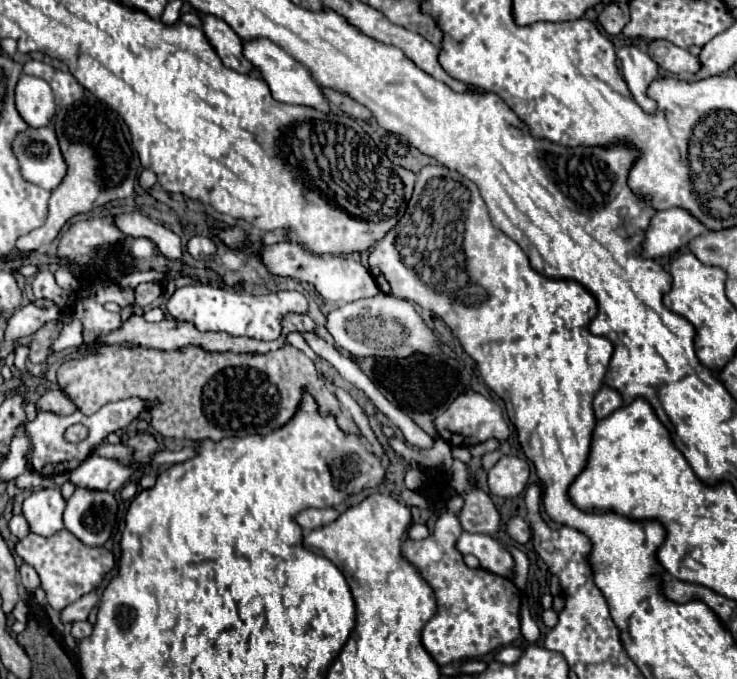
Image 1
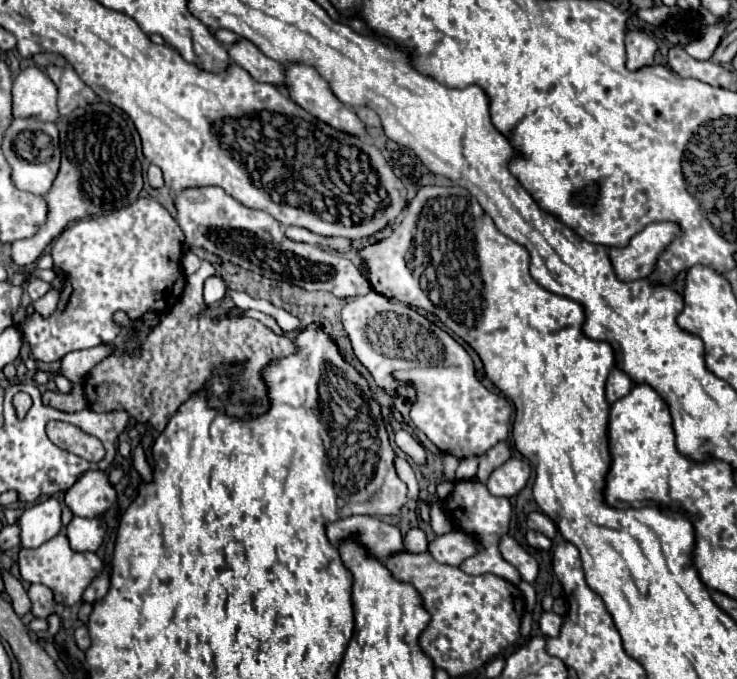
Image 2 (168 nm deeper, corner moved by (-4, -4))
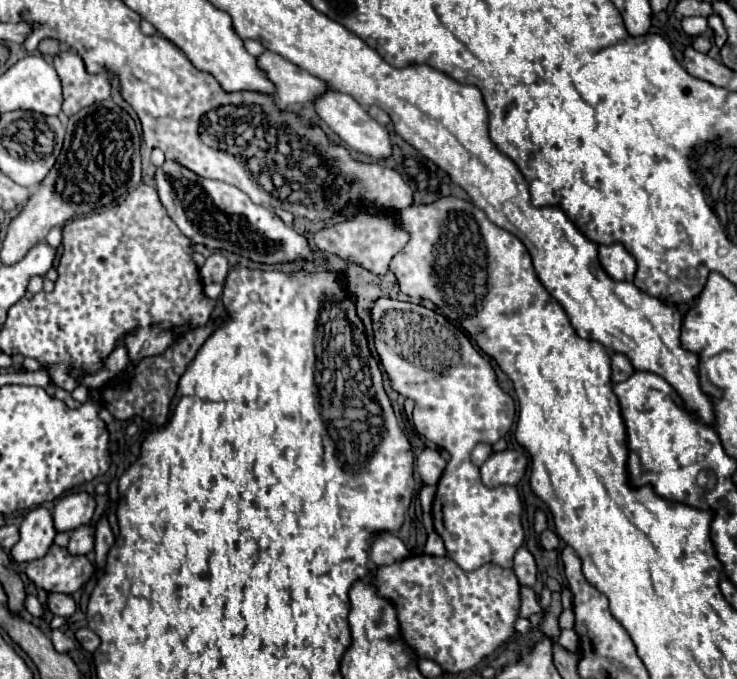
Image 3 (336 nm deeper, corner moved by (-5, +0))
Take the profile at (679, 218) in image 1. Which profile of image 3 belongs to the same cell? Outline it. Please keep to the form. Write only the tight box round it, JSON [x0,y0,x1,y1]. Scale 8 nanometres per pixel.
[600,244,634,282]

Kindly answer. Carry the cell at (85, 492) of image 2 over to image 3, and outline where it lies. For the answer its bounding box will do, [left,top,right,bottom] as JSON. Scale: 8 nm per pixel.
[54,492,96,530]

